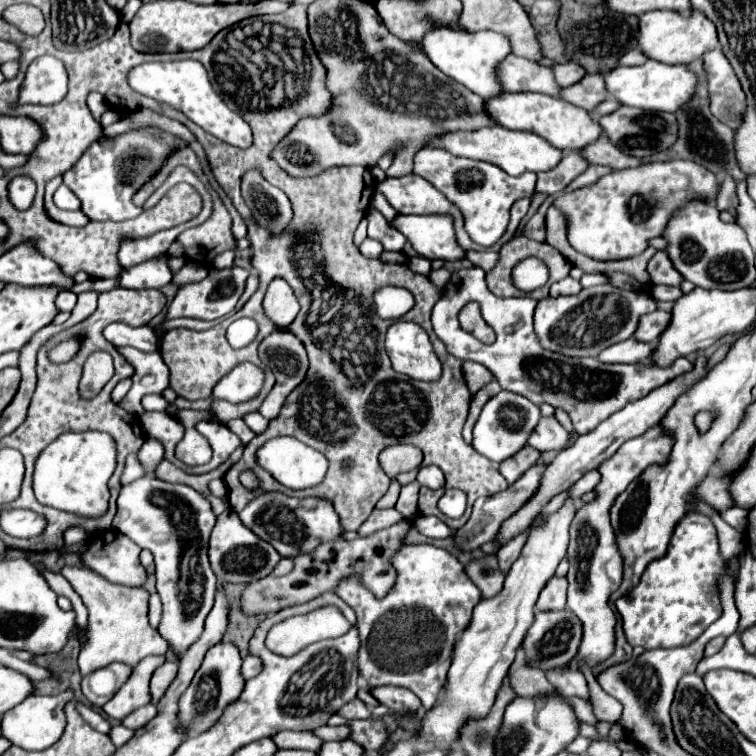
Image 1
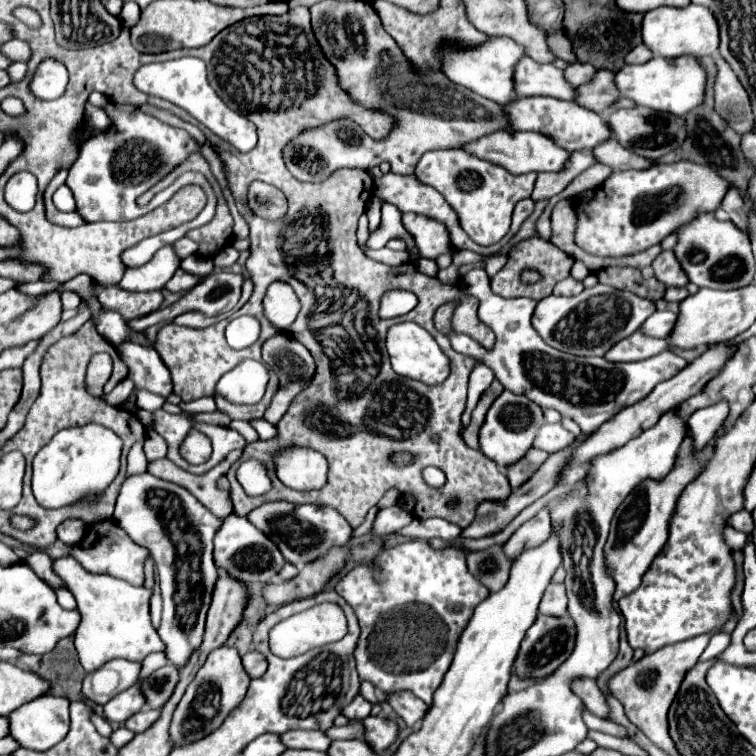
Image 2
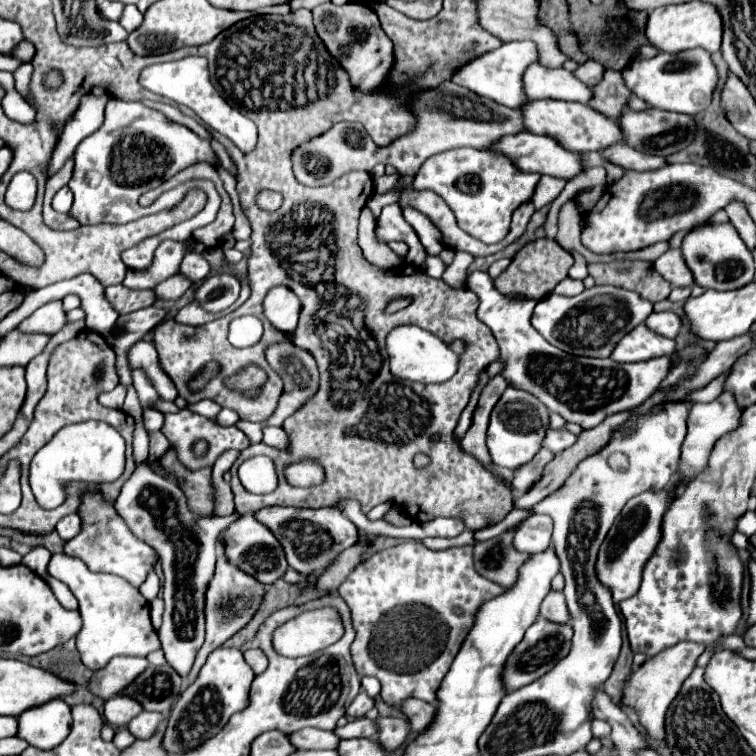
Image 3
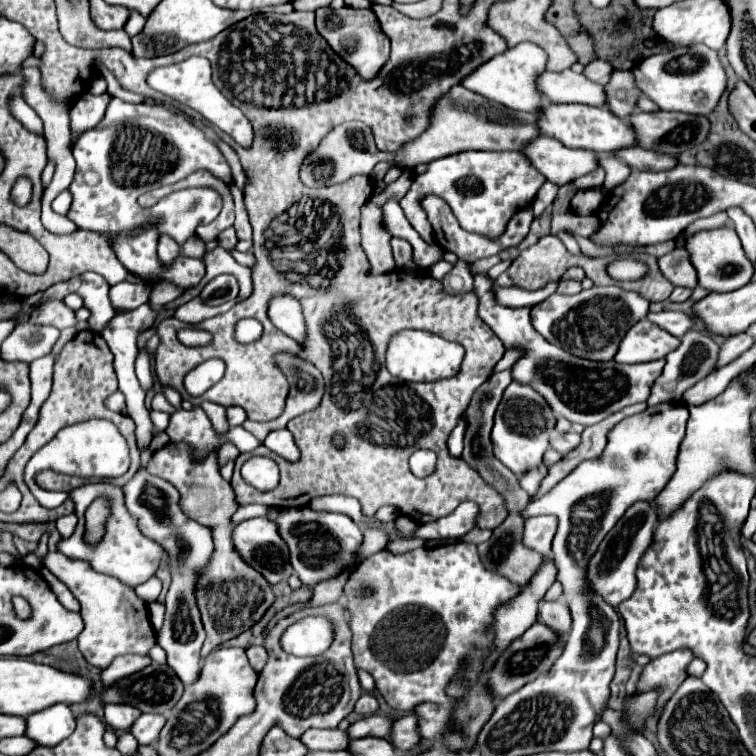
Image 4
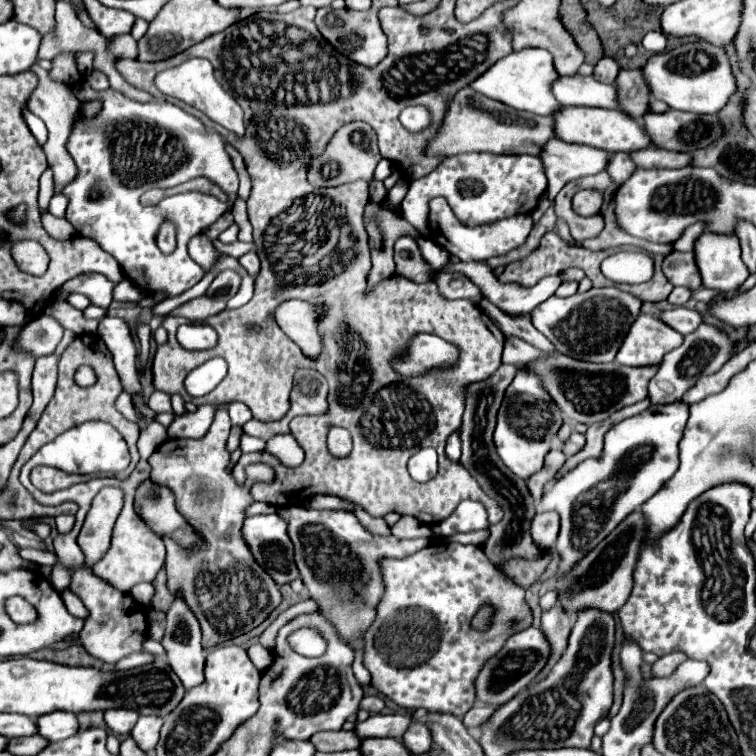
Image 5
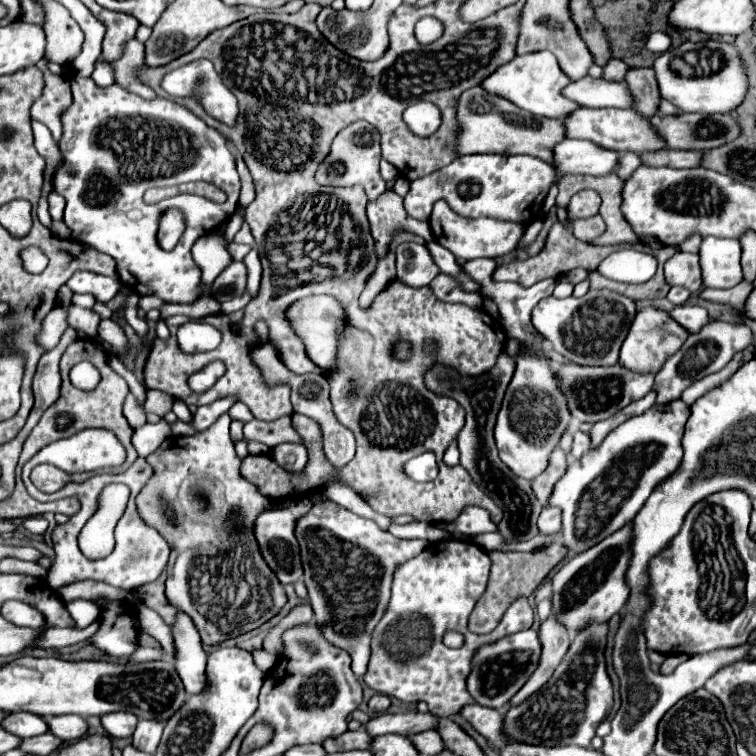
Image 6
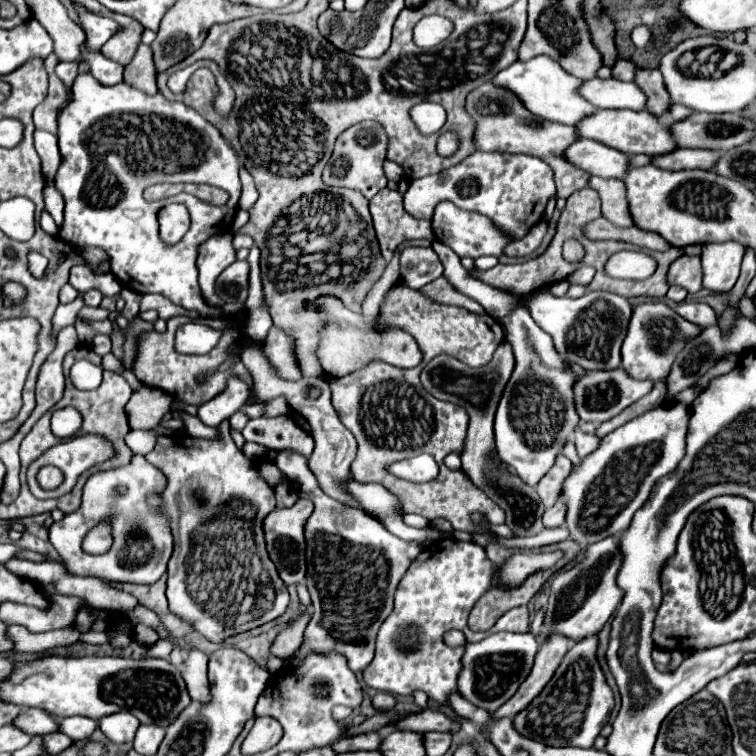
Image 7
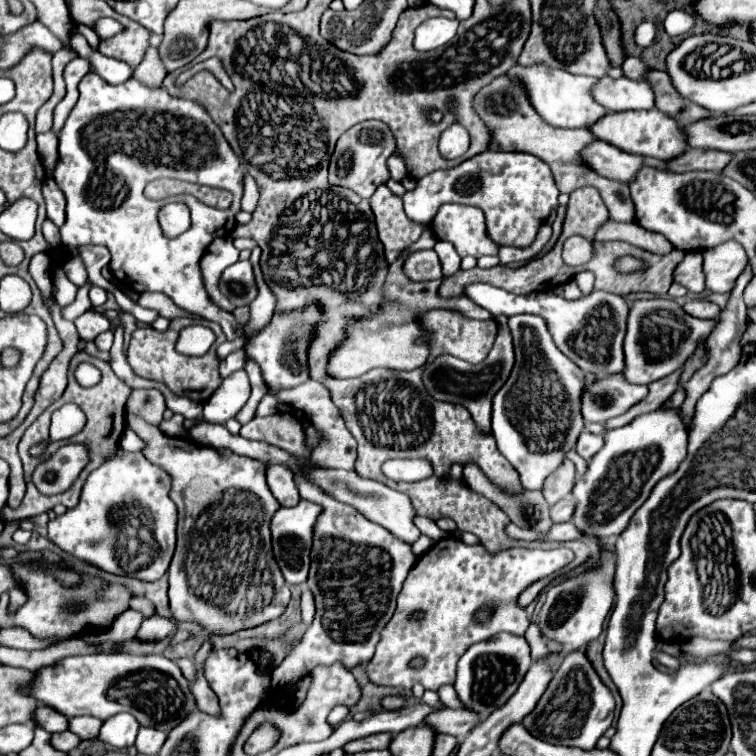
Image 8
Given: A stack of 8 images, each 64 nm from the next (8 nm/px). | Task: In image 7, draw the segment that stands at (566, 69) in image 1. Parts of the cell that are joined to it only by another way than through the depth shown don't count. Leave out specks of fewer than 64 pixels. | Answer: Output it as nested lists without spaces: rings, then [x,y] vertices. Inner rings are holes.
[[[616,60],[616,64],[612,66],[612,78],[624,80],[624,82],[630,82],[634,72],[636,72],[636,66],[630,60]]]

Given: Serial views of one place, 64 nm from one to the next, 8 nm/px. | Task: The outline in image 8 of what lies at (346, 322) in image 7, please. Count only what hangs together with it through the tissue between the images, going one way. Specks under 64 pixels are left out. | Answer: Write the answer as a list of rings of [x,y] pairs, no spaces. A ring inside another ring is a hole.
[[[432,230],[424,232],[418,241],[414,242],[406,248],[398,260],[394,264],[390,264],[388,268],[388,276],[382,288],[384,294],[384,304],[380,304],[380,308],[376,312],[372,312],[372,316],[360,316],[360,318],[352,318],[348,320],[348,334],[346,340],[342,344],[338,344],[330,356],[328,356],[328,374],[334,378],[356,378],[376,366],[384,366],[384,368],[392,368],[392,370],[414,370],[420,368],[426,358],[428,358],[428,344],[418,344],[416,338],[422,336],[416,316],[420,312],[432,310],[432,308],[450,308],[456,312],[462,312],[470,318],[478,318],[478,320],[488,320],[494,318],[490,316],[484,308],[480,308],[478,304],[474,304],[468,296],[450,296],[444,298],[438,294],[442,280],[432,280],[432,282],[422,282],[422,284],[414,284],[406,278],[406,274],[402,272],[402,262],[406,260],[408,254],[412,250],[433,249],[437,240]]]

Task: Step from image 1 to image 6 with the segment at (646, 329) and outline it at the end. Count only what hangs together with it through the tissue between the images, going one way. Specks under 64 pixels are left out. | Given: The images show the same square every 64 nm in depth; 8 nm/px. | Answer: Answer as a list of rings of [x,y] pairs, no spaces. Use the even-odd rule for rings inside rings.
[[[682,304],[682,306],[676,306],[670,316],[686,330],[686,332],[698,332],[704,324],[708,324],[708,312],[700,306],[688,306],[688,304]]]

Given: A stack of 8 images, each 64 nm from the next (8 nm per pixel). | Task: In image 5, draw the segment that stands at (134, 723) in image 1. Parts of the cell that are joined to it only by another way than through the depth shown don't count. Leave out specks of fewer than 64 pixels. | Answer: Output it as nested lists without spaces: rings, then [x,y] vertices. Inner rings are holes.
[[[140,716],[136,726],[132,728],[130,736],[136,740],[136,744],[144,752],[150,752],[150,750],[154,750],[156,742],[158,742],[162,724],[164,724],[164,720],[160,716]]]

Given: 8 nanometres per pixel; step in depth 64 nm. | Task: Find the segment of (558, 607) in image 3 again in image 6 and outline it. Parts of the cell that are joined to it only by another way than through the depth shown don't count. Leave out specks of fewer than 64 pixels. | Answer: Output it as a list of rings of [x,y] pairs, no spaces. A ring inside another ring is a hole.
[[[550,614],[542,626],[540,626],[540,642],[544,648],[544,654],[540,658],[540,666],[538,670],[530,676],[530,680],[522,686],[522,690],[510,700],[510,704],[518,704],[522,700],[526,700],[528,696],[532,696],[532,692],[538,692],[552,676],[552,672],[556,670],[556,666],[560,664],[560,660],[564,658],[568,646],[570,646],[570,632],[566,630],[564,624],[560,624],[556,620],[554,614]]]

